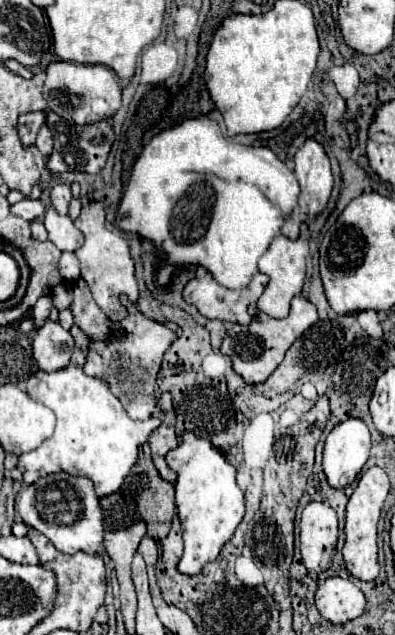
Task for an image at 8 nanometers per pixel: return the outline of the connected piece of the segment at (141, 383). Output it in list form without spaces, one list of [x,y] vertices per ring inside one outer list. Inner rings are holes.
[[[78,279],[74,283],[74,301],[72,301],[70,309],[74,315],[74,323],[90,337],[84,373],[108,383],[110,391],[124,405],[128,417],[132,417],[132,419],[152,417],[156,411],[156,399],[154,399],[156,375],[160,371],[162,355],[168,351],[168,347],[176,339],[176,333],[170,331],[168,327],[164,327],[162,323],[152,321],[146,315],[142,315],[130,301],[126,301],[126,309],[128,309],[128,317],[124,319],[126,323],[110,325],[104,319],[104,313],[100,311],[100,307],[92,301],[92,293],[84,279]],[[114,331],[122,331],[124,335],[116,341]],[[134,357],[138,357],[140,361],[134,361]]]

